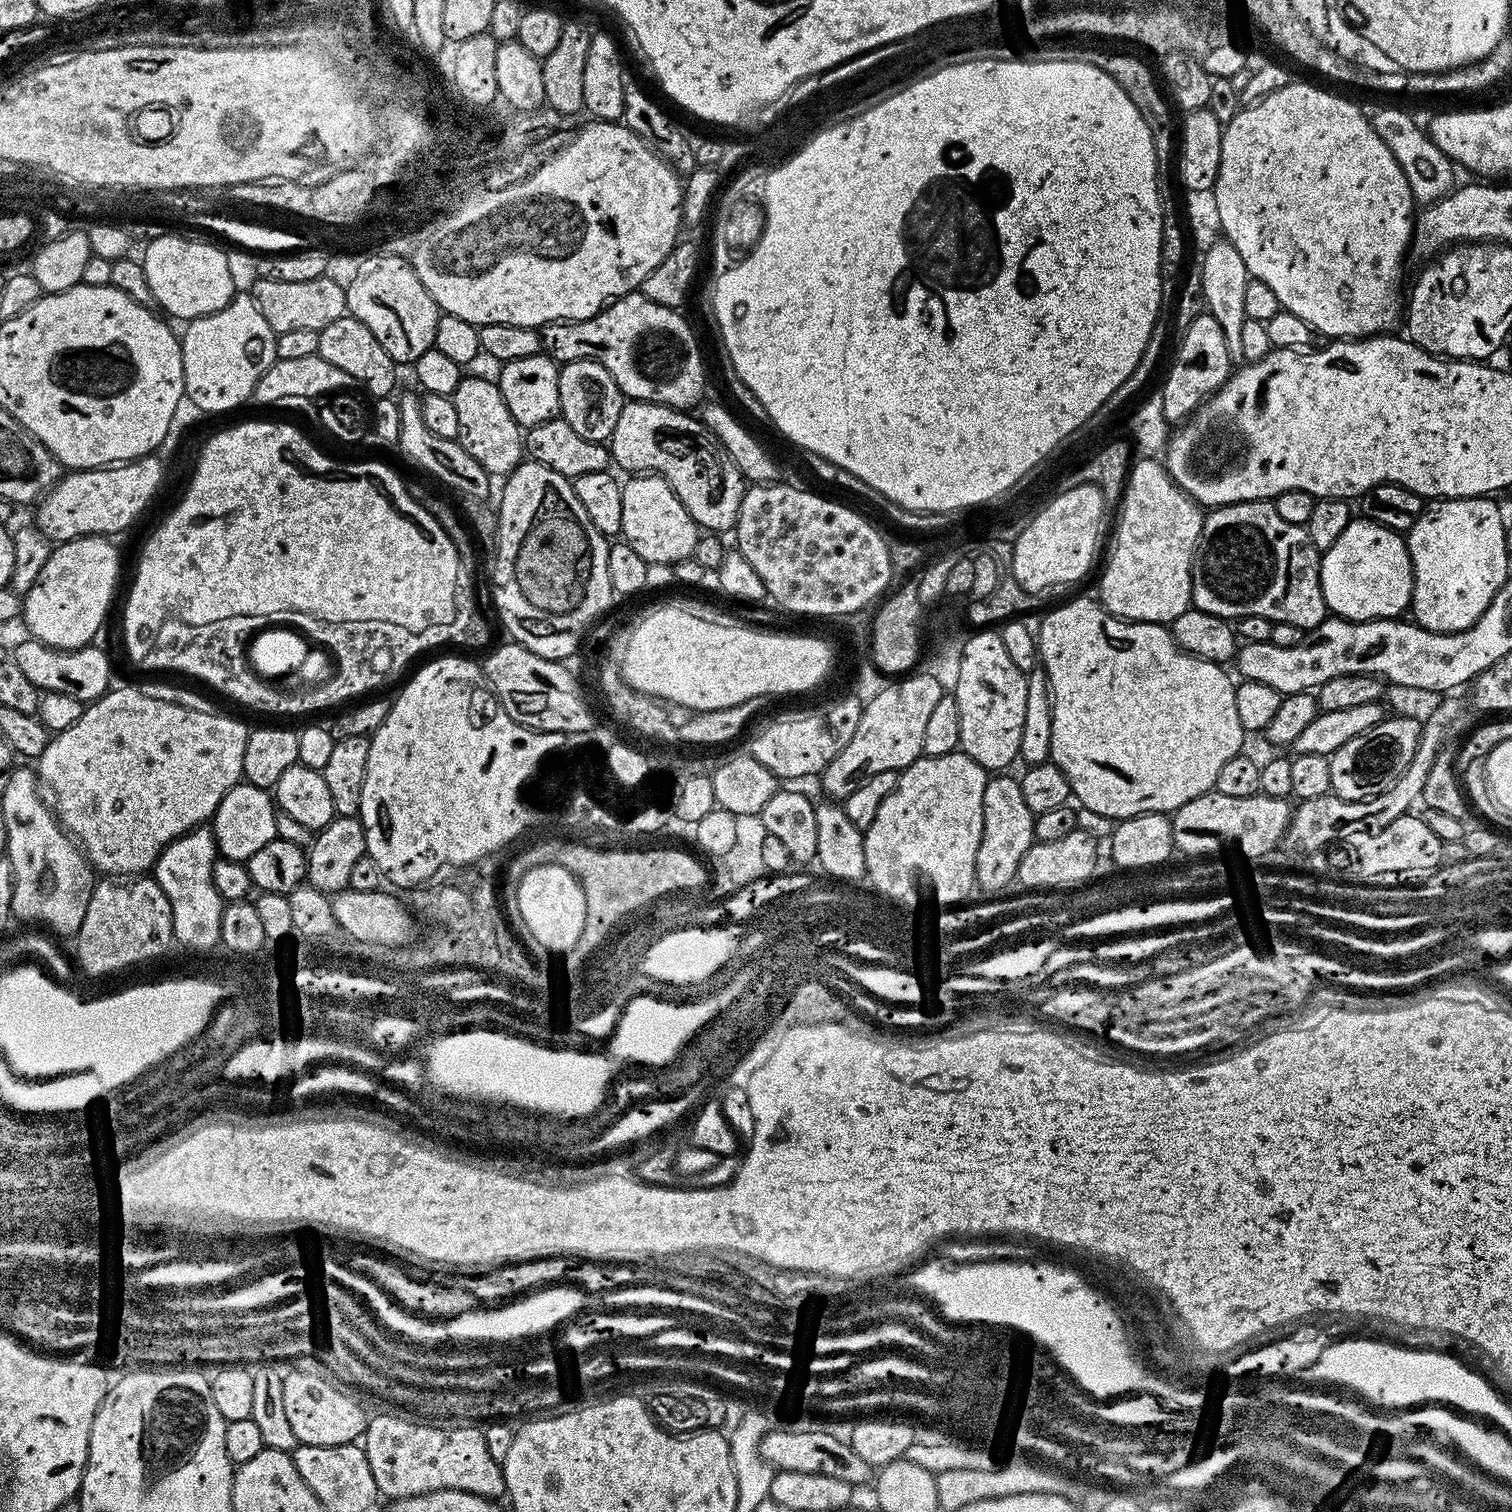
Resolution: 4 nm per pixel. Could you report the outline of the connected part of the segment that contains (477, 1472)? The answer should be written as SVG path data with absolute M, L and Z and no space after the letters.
M404 1414L398 1415L402 1416L376 1416L373 1420L371 1417L362 1437L366 1462L370 1462L374 1486L381 1497L388 1496L389 1501L394 1501L398 1498L410 1498L414 1494L426 1494L430 1490L462 1490L489 1498L505 1495L501 1461L495 1460L490 1454L484 1433L479 1427L437 1426L435 1423L421 1422L416 1418L407 1420L408 1416Z

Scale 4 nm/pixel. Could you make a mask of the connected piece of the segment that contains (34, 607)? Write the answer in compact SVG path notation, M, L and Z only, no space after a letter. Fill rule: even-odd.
M80 536L76 540L65 540L53 547L46 566L42 566L42 574L38 574L38 582L30 586L30 590L22 596L22 623L28 627L27 635L31 639L40 640L48 648L58 648L62 652L83 648L95 641L92 639L108 616L108 607L116 592L116 579L120 576L120 556L112 542L103 536Z

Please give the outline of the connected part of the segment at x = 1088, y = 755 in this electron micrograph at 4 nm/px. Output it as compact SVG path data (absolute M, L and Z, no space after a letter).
M1080 596L1077 600L1068 600L1065 604L1058 605L1053 612L1045 614L1040 632L1038 628L1035 633L1038 660L1048 676L1048 694L1052 697L1051 763L1057 764L1064 771L1072 788L1072 796L1080 799L1079 803L1083 807L1095 814L1108 816L1113 822L1128 820L1131 816L1141 816L1147 812L1171 814L1203 792L1213 791L1222 766L1230 762L1230 758L1241 755L1243 748L1240 747L1244 744L1246 733L1242 722L1238 722L1238 710L1234 707L1236 684L1224 673L1225 669L1221 665L1206 662L1190 652L1183 652L1165 625L1147 624L1141 620L1122 620L1106 611L1095 599L1092 600Z

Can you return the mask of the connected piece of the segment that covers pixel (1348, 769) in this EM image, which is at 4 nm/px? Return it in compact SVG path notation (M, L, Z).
M1396 716L1393 720L1386 718L1378 726L1366 730L1366 734L1358 734L1358 738L1350 738L1346 746L1328 757L1332 792L1347 800L1366 800L1390 790L1390 786L1402 778L1418 750L1421 727L1419 719Z

